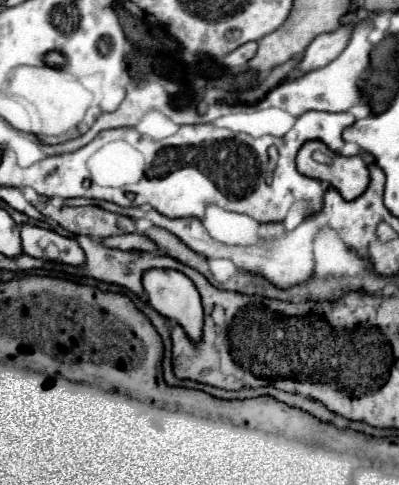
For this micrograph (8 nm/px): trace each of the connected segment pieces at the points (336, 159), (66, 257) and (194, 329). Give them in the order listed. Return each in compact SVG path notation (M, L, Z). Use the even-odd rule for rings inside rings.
M318 139L306 141L300 147L296 167L306 177L330 183L348 201L362 195L370 183L370 173L362 157L338 155Z
M30 223L18 225L20 227L20 239L22 239L22 251L30 257L68 263L68 265L82 265L84 263L84 251L80 245L70 239L62 237L56 231L42 229Z
M150 269L150 271L144 271L142 285L144 285L144 291L148 293L148 303L160 315L164 315L164 317L168 317L172 321L178 321L192 341L200 339L202 325L204 325L200 293L186 275L182 275L180 271L174 271L174 269Z

